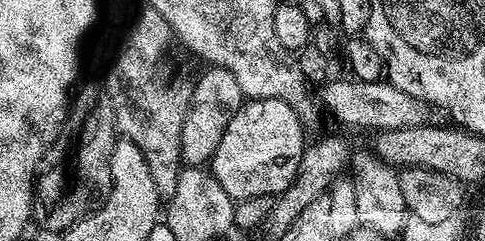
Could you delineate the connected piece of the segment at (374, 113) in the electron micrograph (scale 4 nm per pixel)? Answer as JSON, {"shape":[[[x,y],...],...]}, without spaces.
{"shape":[[[355,77],[336,79],[319,88],[320,99],[324,107],[340,123],[348,127],[365,127],[371,133],[386,130],[406,129],[410,126],[422,126],[429,122],[425,104],[402,93],[395,85],[387,81],[371,83]]]}

